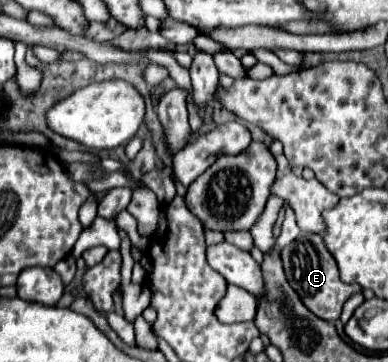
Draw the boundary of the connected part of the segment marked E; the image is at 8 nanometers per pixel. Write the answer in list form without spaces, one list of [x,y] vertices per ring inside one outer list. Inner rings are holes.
[[[299,234],[297,240],[293,240],[289,246],[285,246],[281,250],[281,258],[283,258],[283,266],[285,266],[285,274],[287,280],[291,284],[291,288],[301,296],[303,304],[319,318],[327,320],[327,322],[335,322],[341,314],[341,306],[343,302],[355,294],[361,292],[359,284],[345,284],[339,280],[339,270],[337,270],[337,262],[335,258],[329,254],[329,250],[325,248],[325,242],[321,238],[321,234]]]

